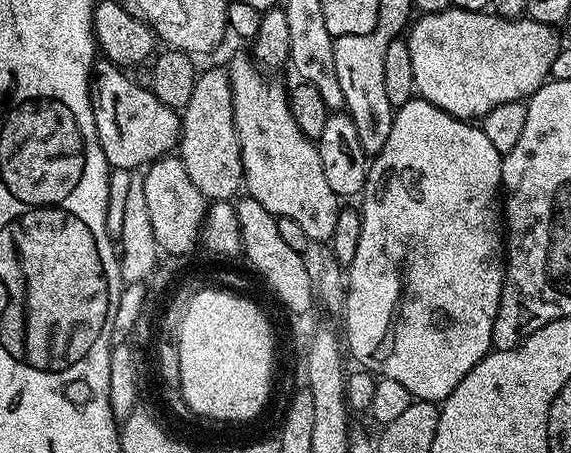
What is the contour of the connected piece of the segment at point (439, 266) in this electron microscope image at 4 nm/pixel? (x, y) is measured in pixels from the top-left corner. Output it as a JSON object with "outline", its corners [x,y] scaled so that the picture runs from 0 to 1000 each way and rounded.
{"outline":[[[725,216],[702,238],[694,241],[685,269],[685,296],[671,320],[671,331],[651,347],[646,366],[646,395],[629,470],[632,475],[632,514],[622,550],[620,576],[608,589],[608,634],[602,638],[601,695],[604,693],[604,742],[608,777],[627,795],[637,819],[662,832],[692,834],[732,883],[776,887],[818,834],[818,826],[863,768],[863,722],[867,693],[874,684],[877,642],[884,629],[884,578],[888,572],[888,530],[881,519],[881,417],[877,411],[879,338],[860,322],[853,296],[834,272],[806,265],[755,225]]]}

